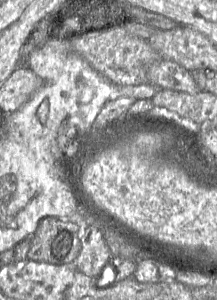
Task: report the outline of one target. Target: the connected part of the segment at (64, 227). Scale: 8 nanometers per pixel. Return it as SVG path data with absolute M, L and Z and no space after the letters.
M46 217L31 236L27 259L57 265L74 265L81 251L80 226L56 217Z

